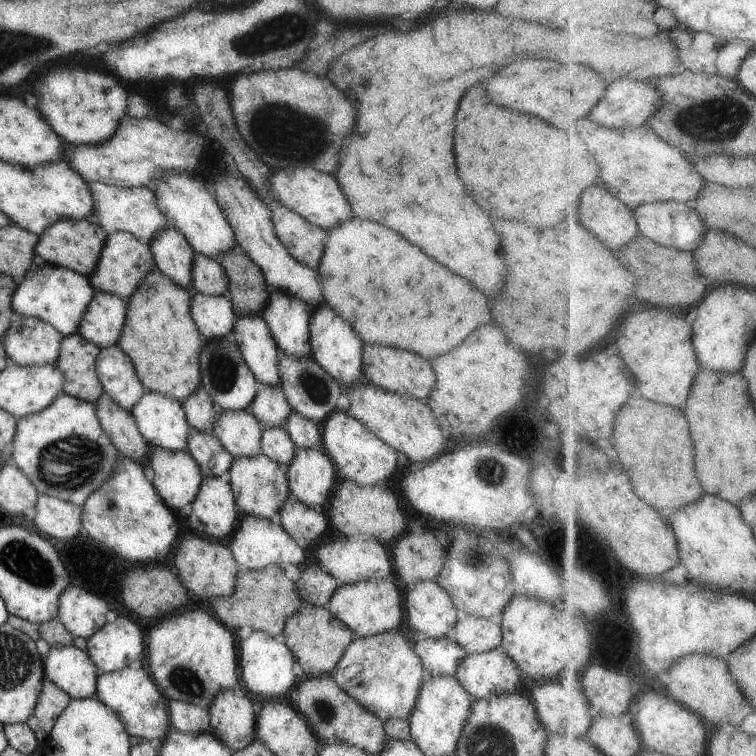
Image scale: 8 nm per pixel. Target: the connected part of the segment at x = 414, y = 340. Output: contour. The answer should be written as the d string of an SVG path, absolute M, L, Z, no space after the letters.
M358 216L327 231L317 273L325 302L352 324L364 344L386 344L432 360L462 344L462 340L478 326L490 322L486 298L468 280L438 266L438 262L426 256L418 246L412 246L386 226L378 226L376 222L370 224Z

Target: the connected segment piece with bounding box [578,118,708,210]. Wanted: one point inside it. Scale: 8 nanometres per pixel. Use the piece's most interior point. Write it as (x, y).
(638, 166)

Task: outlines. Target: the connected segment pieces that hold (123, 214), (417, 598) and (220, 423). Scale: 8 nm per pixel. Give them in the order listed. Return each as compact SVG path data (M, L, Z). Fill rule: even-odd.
M92 182L89 185L94 200L93 221L98 223L107 235L113 232L127 232L139 241L145 241L150 245L150 240L154 240L158 232L168 228L168 220L158 208L156 196L151 188L144 186L120 188L102 182Z
M420 580L408 588L403 606L410 628L430 638L448 636L461 614L436 582Z
M221 410L212 434L236 458L258 456L262 452L262 424L249 410Z

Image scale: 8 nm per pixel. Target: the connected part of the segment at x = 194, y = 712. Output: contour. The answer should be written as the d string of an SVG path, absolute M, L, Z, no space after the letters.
M167 700L166 706L170 727L178 732L190 732L190 734L212 732L207 708L180 700Z

